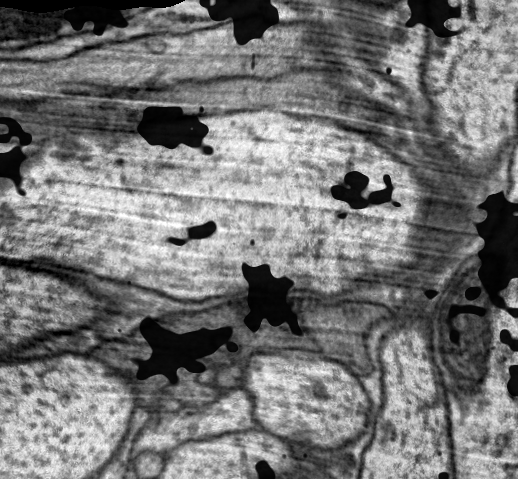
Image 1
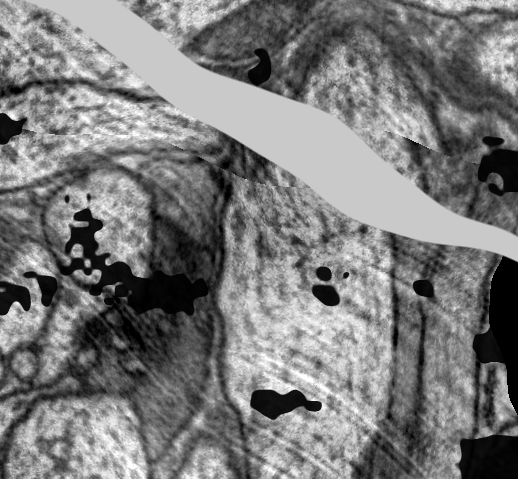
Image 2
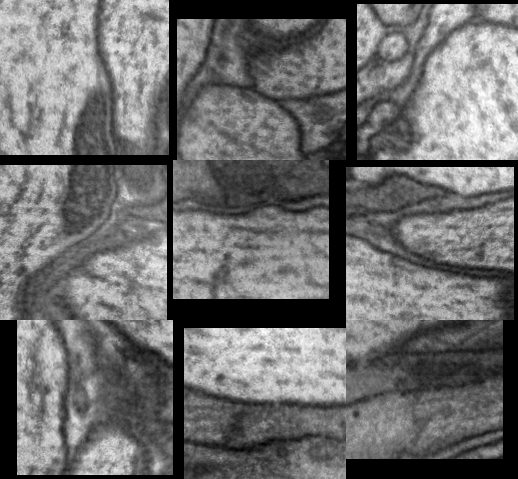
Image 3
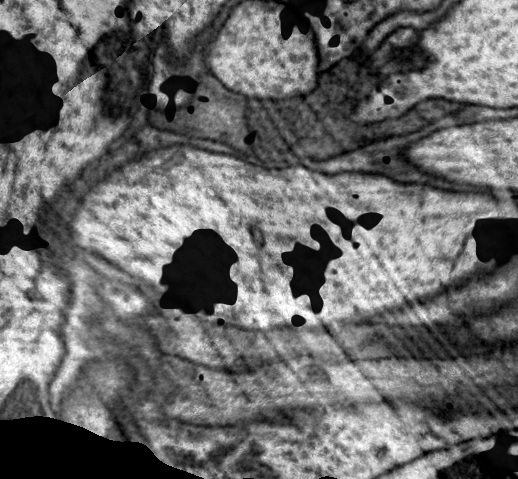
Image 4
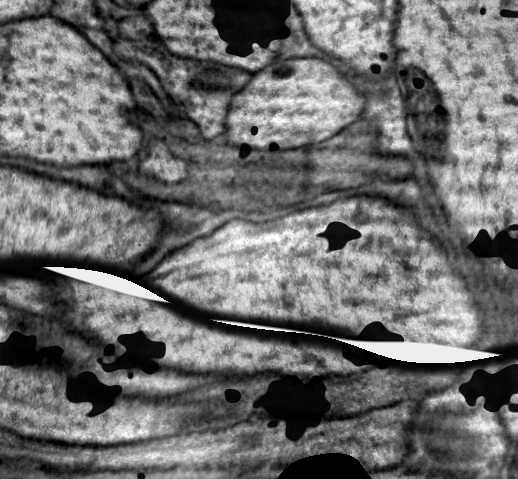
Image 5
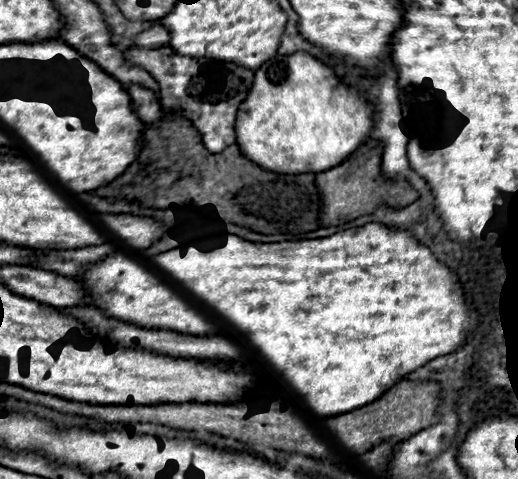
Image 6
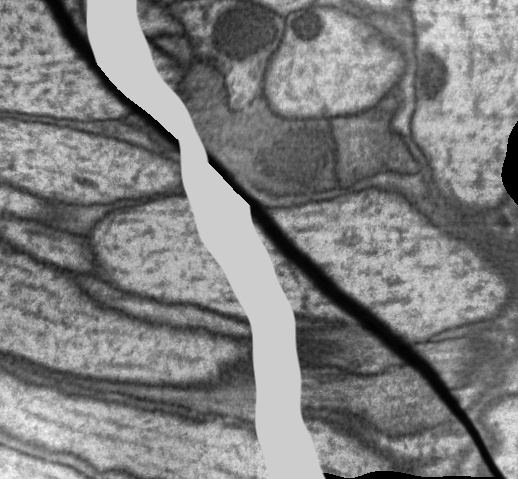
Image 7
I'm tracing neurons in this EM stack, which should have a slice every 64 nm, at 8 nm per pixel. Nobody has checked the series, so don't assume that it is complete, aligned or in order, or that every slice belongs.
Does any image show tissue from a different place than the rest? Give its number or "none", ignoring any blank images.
none

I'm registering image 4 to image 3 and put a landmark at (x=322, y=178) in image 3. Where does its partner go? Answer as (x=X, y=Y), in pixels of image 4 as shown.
(x=358, y=136)

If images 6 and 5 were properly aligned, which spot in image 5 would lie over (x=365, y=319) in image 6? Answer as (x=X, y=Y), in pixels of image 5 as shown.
(x=371, y=308)

